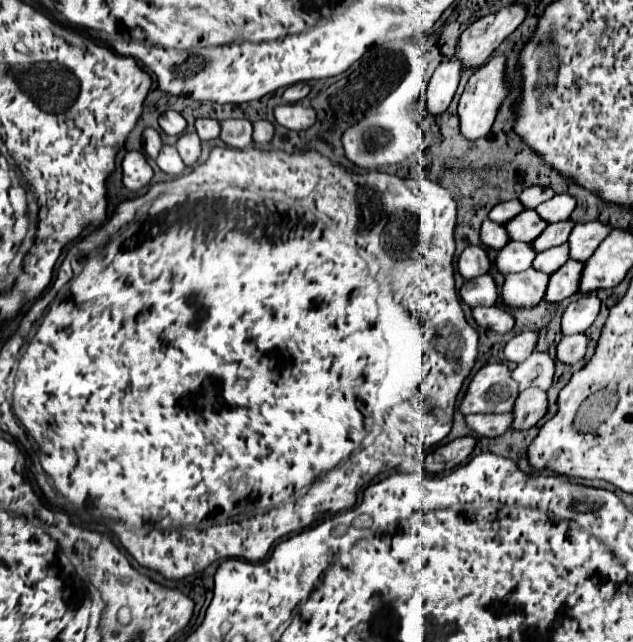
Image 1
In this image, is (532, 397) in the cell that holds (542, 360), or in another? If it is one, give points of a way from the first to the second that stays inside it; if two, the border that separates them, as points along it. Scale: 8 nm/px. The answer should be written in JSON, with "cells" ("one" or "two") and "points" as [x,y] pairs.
{"cells":"two","points":[[520,391],[526,390],[530,387],[539,387],[541,390],[547,391]]}

